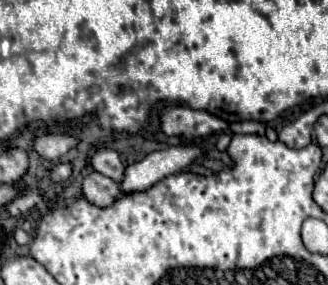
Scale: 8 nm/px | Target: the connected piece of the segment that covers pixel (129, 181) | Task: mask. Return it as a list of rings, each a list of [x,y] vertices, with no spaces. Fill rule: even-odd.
[[[183,145],[167,147],[163,151],[153,151],[143,161],[129,165],[125,169],[125,179],[121,181],[121,191],[133,193],[133,191],[149,189],[157,181],[185,169],[199,155],[201,155],[201,149],[183,147]]]

